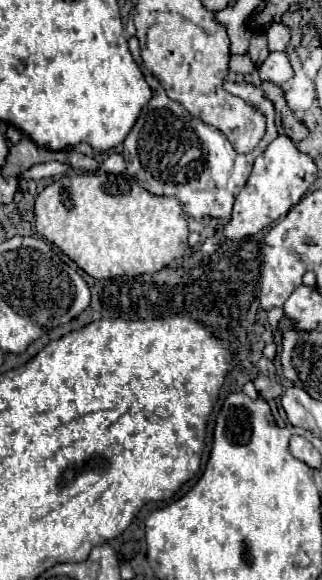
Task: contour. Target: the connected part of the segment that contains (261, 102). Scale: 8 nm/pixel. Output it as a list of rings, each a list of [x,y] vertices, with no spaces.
[[[130,37],[128,45],[130,45],[130,53],[132,53],[134,61],[142,69],[144,79],[152,89],[152,99],[142,109],[136,125],[132,127],[132,131],[128,133],[128,137],[122,143],[122,155],[128,165],[128,175],[134,177],[140,187],[144,187],[146,191],[150,191],[154,195],[176,197],[180,201],[184,213],[188,213],[194,219],[216,217],[216,219],[230,221],[234,199],[246,185],[254,159],[278,137],[278,131],[274,125],[276,111],[274,111],[272,101],[264,97],[264,91],[260,87],[254,87],[248,83],[224,82],[223,87],[226,91],[256,105],[266,115],[264,139],[260,141],[260,145],[254,151],[240,155],[234,151],[234,147],[230,145],[230,141],[226,139],[226,135],[222,131],[192,117],[178,101],[168,99],[168,95],[164,93],[164,87],[152,77],[150,71],[146,71],[144,63],[140,59],[140,47],[138,47],[136,37]]]

